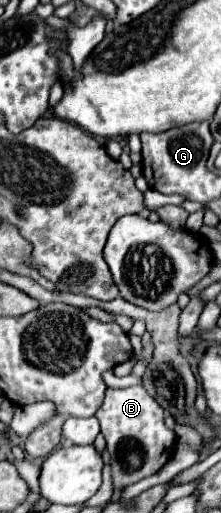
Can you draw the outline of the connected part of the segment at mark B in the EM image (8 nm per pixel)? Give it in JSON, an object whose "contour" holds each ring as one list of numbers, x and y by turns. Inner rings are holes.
{"contour":[[108,388,102,406,96,412,102,434,106,436,106,448,112,456,110,468,114,488,126,488,146,476,156,474,174,454,176,434,164,424,162,406,142,388]]}

